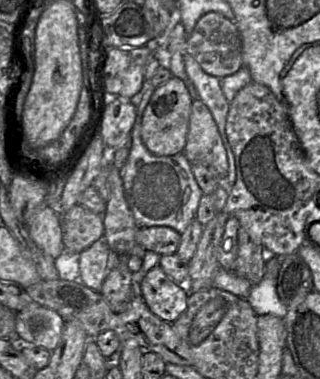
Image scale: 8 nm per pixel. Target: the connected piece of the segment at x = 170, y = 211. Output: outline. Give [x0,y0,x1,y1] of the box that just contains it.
[120,80,203,234]

